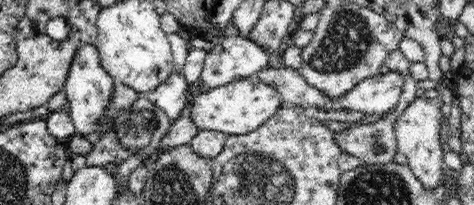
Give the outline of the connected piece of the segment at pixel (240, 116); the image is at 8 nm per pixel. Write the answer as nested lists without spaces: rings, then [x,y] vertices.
[[[247,77],[211,88],[207,92],[194,90],[189,101],[188,116],[199,131],[215,130],[228,135],[243,135],[263,125],[280,107],[279,93],[272,87],[258,81],[253,82]]]

